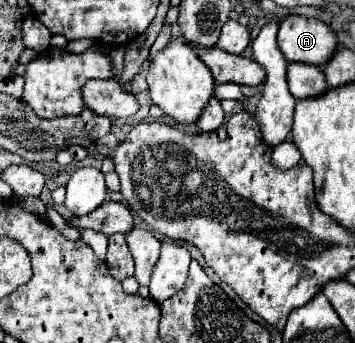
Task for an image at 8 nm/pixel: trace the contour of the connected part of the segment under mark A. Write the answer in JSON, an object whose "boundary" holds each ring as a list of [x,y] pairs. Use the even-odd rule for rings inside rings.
{"boundary":[[[285,16],[279,24],[277,44],[289,62],[321,66],[339,46],[335,32],[317,18]]]}

